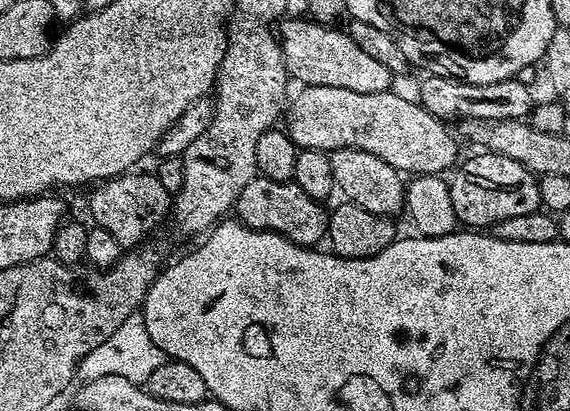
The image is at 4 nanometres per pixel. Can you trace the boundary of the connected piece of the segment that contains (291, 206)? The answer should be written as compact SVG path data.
M264 177L252 179L239 193L235 204L235 215L240 222L256 231L274 231L287 237L300 247L316 248L317 243L326 238L329 230L329 217L326 208L320 202L312 199L307 192L294 181L271 181Z

